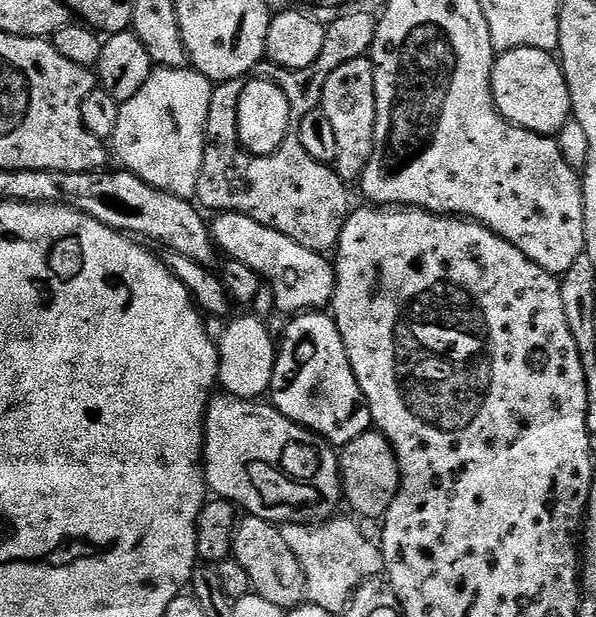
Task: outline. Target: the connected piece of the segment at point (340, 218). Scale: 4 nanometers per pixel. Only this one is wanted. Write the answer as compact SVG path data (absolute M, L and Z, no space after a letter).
M239 79L227 80L220 83L211 96L205 125L205 155L203 156L203 168L199 172L196 201L206 211L213 210L212 212L223 214L239 212L243 216L251 216L251 220L267 228L275 228L275 232L283 232L283 236L291 236L291 240L303 244L303 248L311 248L318 252L336 251L337 241L351 213L349 190L345 187L348 186L346 179L340 178L332 165L311 160L311 156L307 156L299 138L289 138L281 154L273 158L257 158L257 160L245 158L243 154L235 152L235 146L227 146L227 144L235 144L233 142L235 98L239 94L239 88L241 88Z

